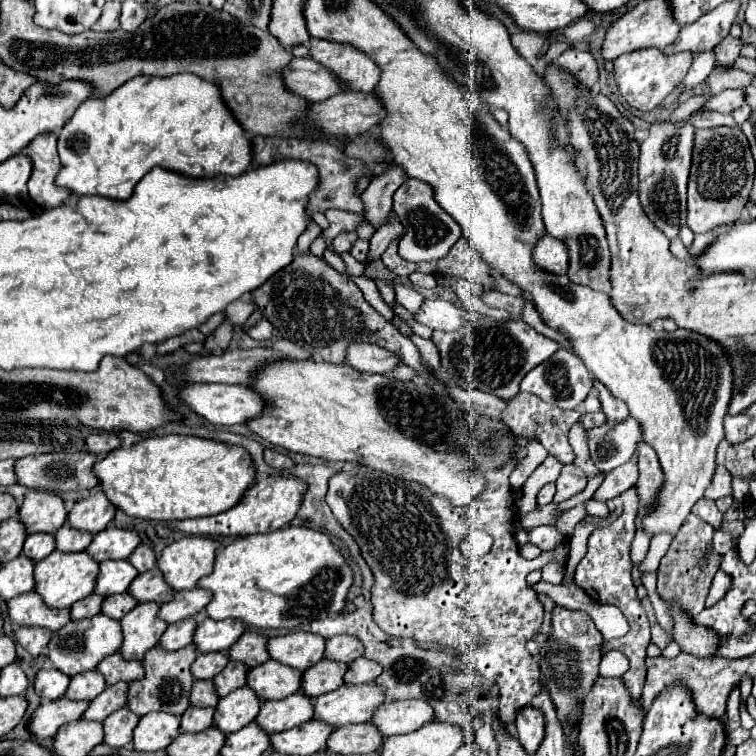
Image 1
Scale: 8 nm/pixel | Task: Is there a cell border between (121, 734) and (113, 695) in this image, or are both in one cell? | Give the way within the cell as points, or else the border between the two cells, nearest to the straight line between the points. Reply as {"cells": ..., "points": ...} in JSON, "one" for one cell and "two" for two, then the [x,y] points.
{"cells":"two","points":[[103,723],[103,721],[108,716],[110,716],[110,714],[113,714],[114,712],[116,712],[116,710],[119,710],[120,708],[127,707]]}

